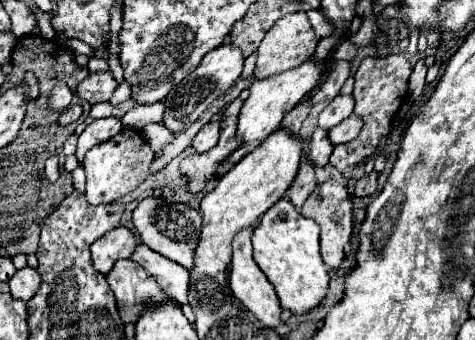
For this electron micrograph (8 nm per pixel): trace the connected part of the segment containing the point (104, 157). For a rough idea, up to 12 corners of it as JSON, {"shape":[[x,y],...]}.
{"shape":[[135,129],[87,151],[87,201],[119,201],[149,173]]}

